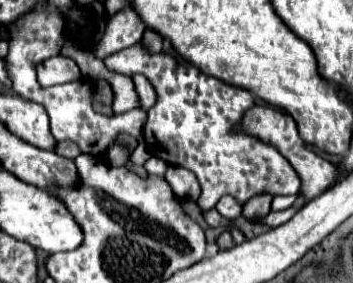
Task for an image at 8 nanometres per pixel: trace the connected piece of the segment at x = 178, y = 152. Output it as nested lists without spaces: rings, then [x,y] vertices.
[[[143,41],[105,57],[105,67],[115,73],[145,73],[155,85],[157,103],[147,111],[143,137],[147,151],[173,167],[189,169],[197,175],[201,197],[197,205],[207,211],[229,193],[239,205],[255,195],[295,195],[299,191],[299,175],[277,147],[251,137],[239,129],[243,113],[253,107],[251,93],[225,85],[215,77],[201,73],[197,67],[183,67],[173,55],[151,53]]]

